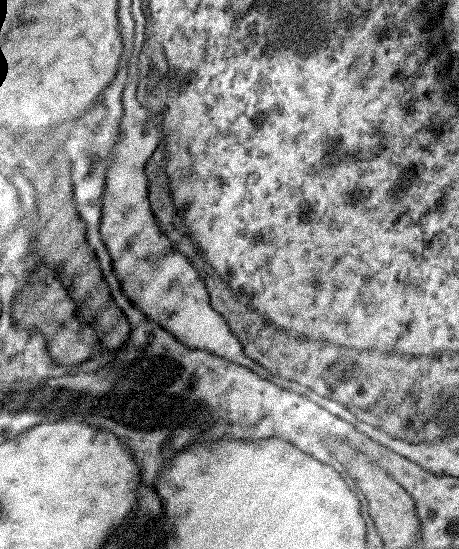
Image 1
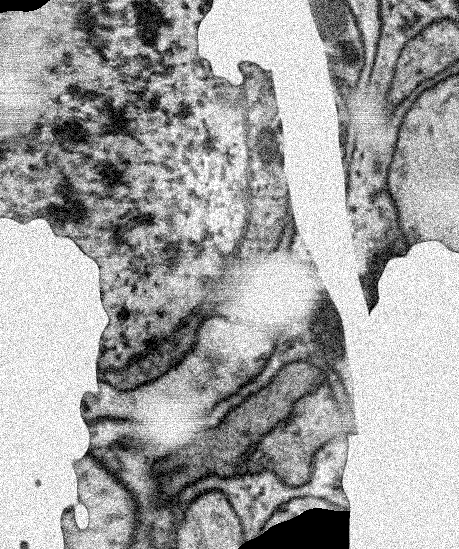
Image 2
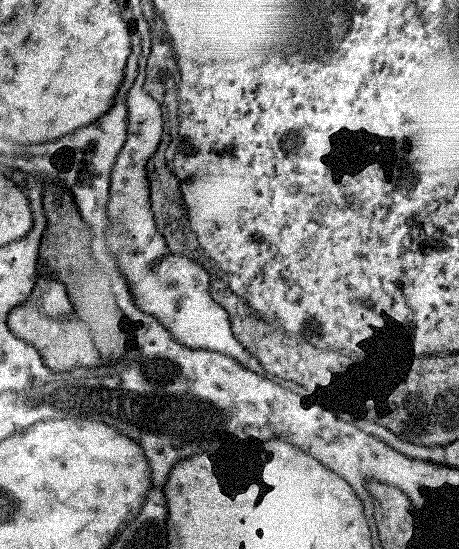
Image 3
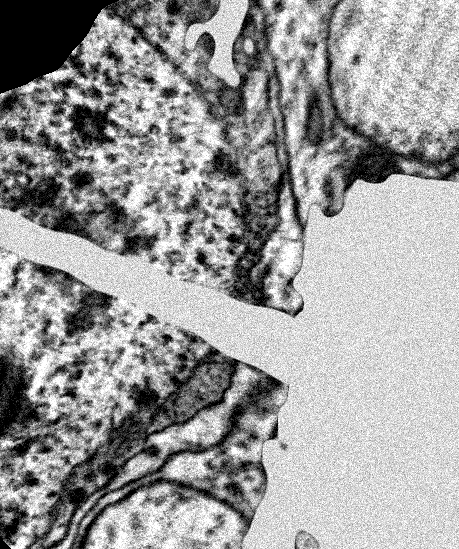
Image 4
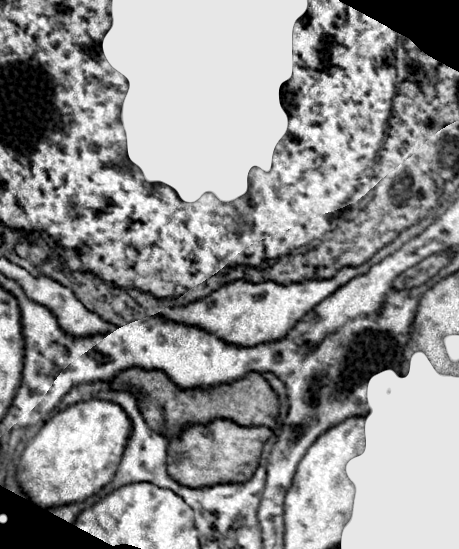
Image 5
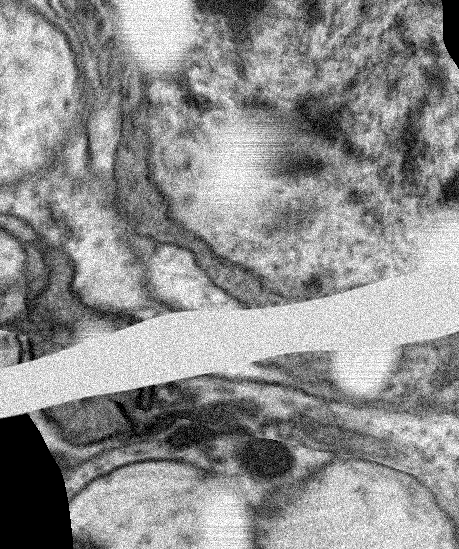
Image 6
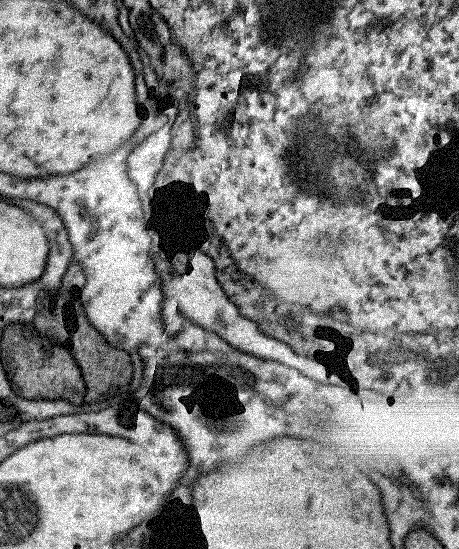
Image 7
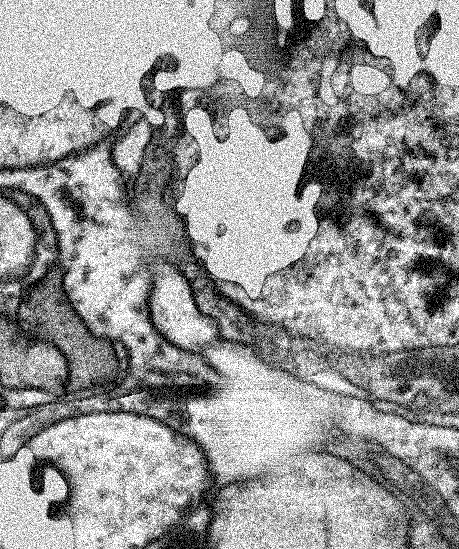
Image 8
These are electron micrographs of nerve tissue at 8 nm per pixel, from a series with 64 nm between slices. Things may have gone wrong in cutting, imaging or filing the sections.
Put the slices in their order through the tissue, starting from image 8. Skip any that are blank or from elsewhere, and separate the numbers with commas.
8, 7, 6, 5, 4, 3, 2, 1

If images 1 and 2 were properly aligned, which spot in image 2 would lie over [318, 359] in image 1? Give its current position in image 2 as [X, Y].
[262, 177]

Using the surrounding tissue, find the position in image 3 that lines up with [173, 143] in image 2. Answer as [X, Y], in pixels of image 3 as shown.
[371, 260]

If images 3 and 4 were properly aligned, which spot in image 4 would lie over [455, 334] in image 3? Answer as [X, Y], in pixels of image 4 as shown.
[140, 53]

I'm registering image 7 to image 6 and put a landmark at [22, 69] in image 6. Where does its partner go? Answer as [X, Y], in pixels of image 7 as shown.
[78, 73]

